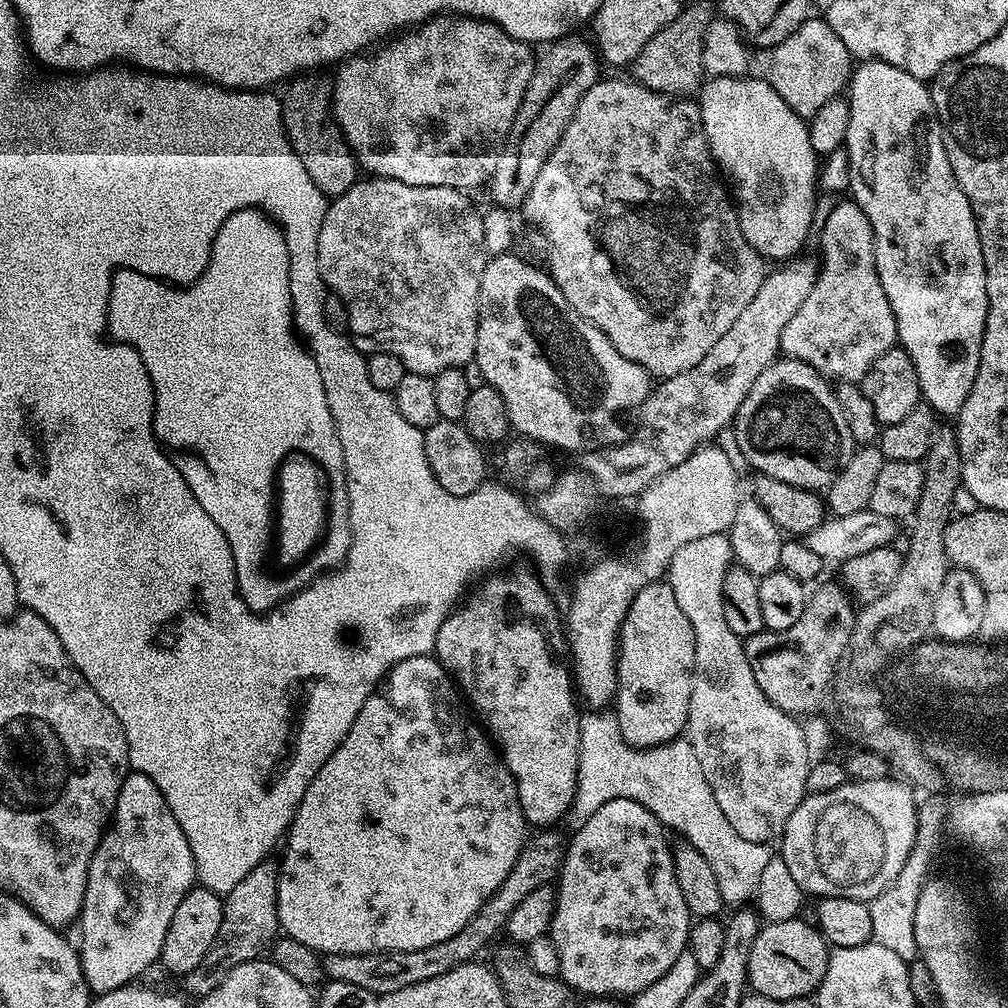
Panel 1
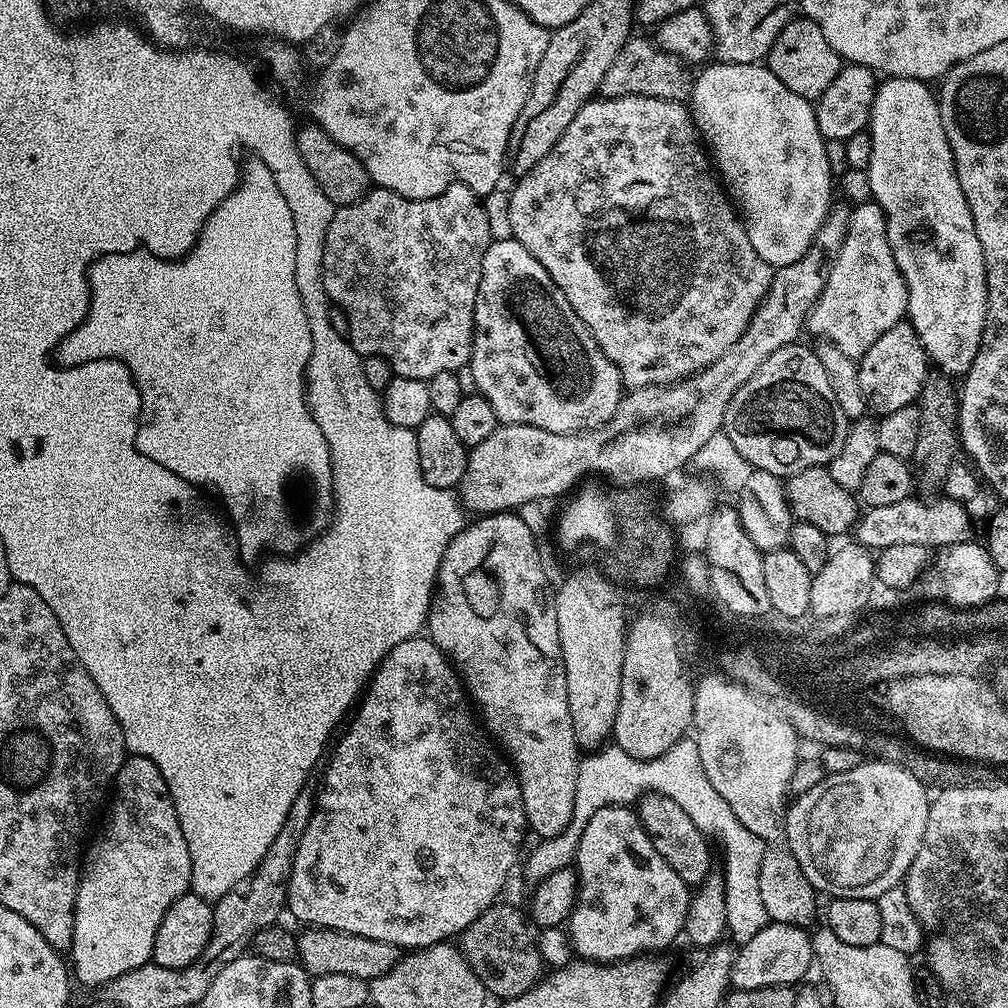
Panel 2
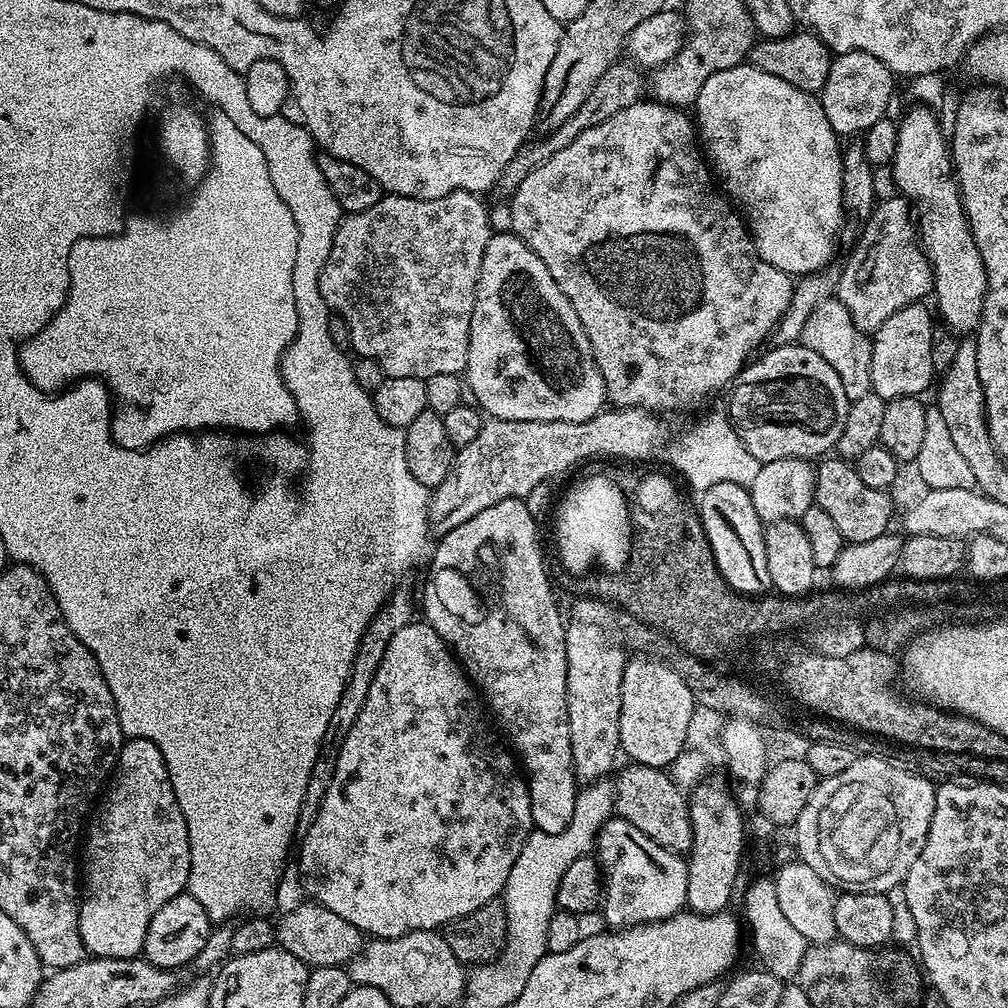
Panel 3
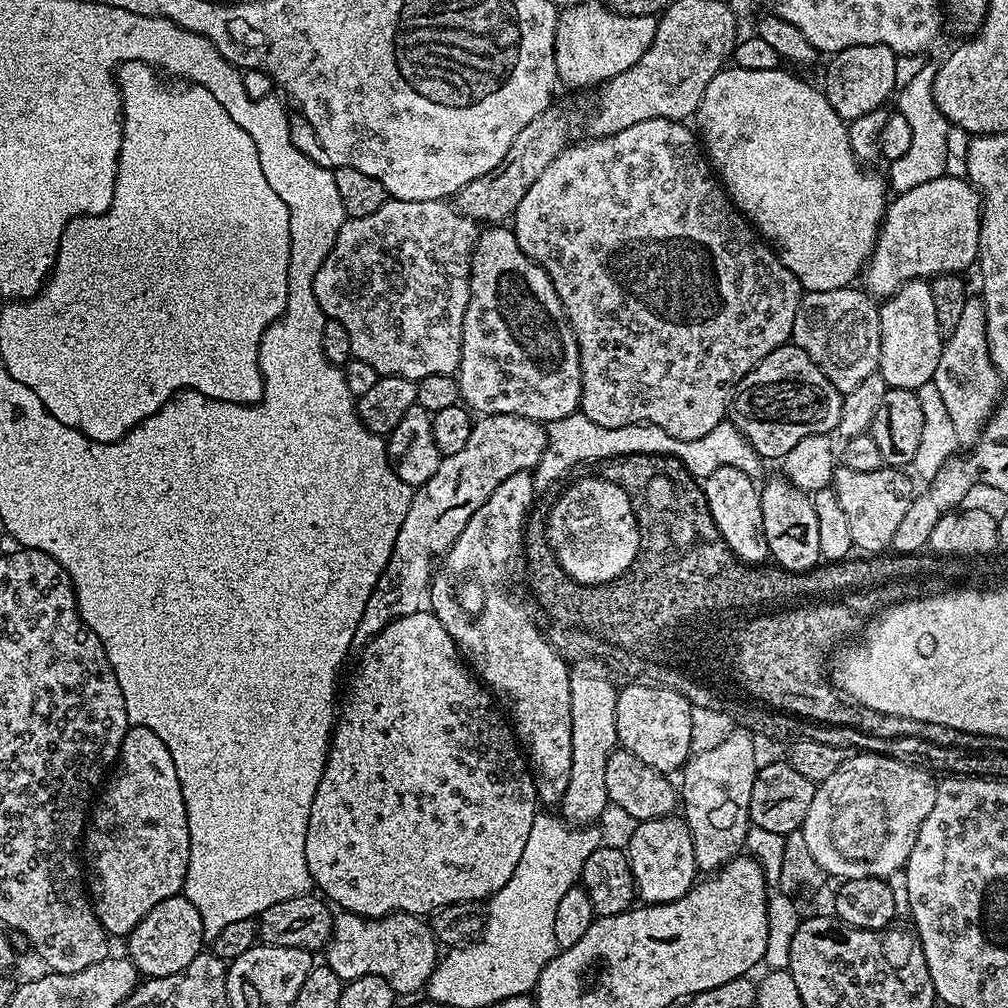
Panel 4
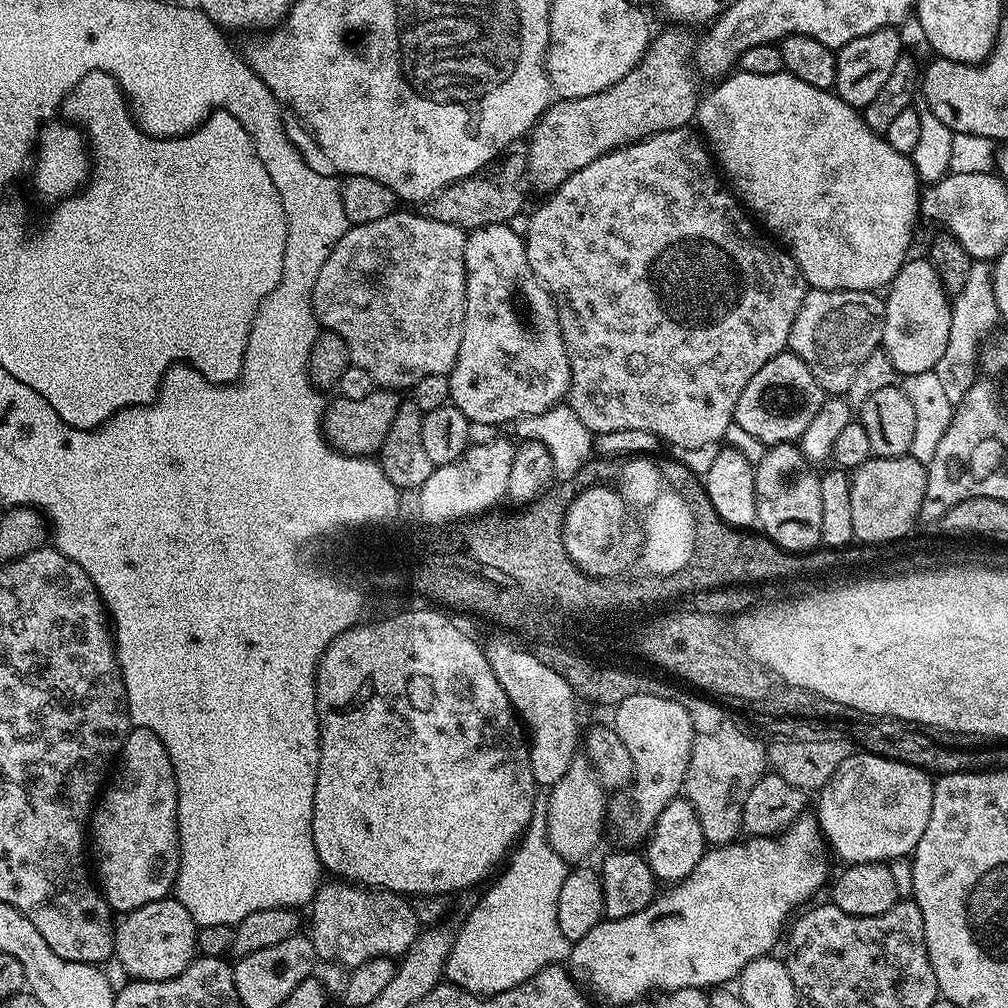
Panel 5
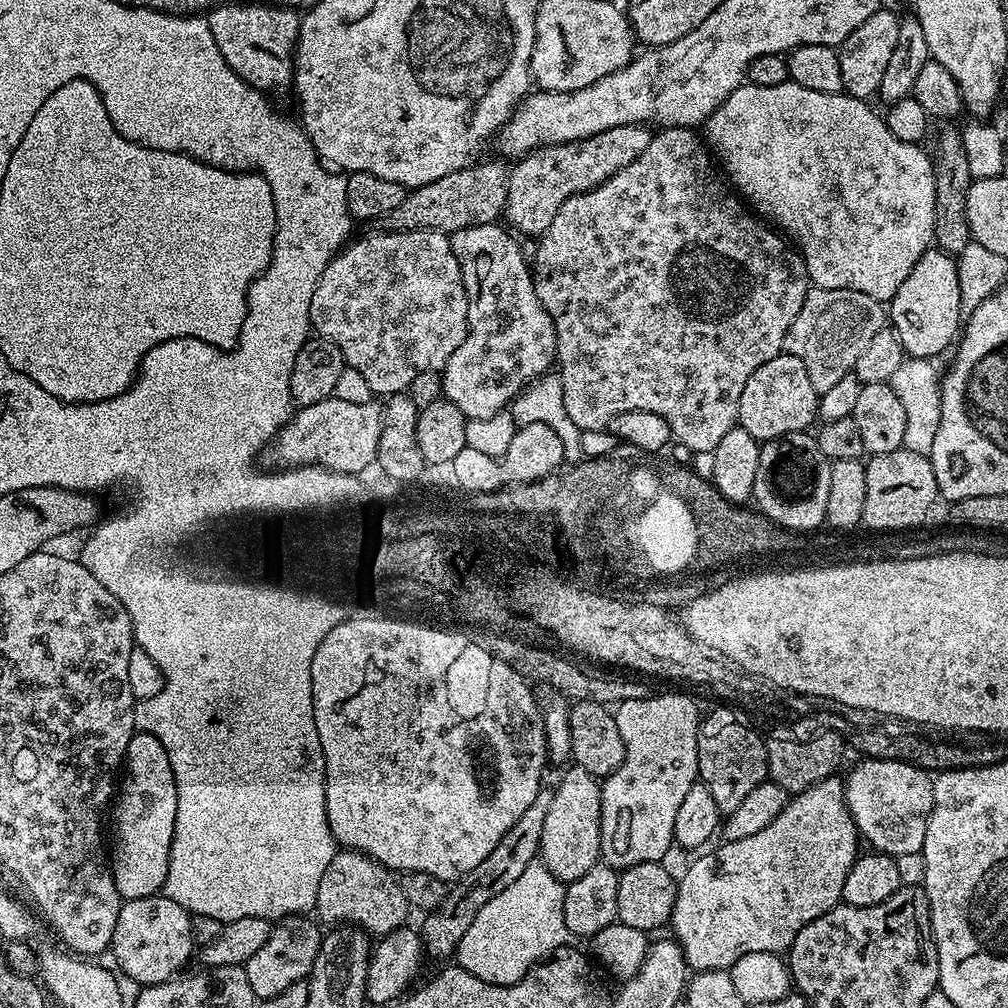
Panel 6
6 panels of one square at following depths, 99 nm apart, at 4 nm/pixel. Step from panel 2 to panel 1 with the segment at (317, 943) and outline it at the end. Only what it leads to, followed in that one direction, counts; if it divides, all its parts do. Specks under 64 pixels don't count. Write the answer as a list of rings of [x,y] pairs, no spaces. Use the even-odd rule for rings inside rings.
[[[540,830],[536,837],[529,839],[520,851],[518,862],[506,874],[506,882],[498,886],[498,890],[480,908],[480,913],[454,938],[446,938],[446,942],[438,942],[438,946],[426,946],[422,950],[406,950],[405,952],[371,952],[370,954],[334,954],[324,956],[324,975],[328,980],[338,982],[354,982],[354,986],[375,992],[382,997],[394,990],[404,990],[406,986],[414,986],[418,982],[426,982],[426,978],[438,978],[438,974],[446,974],[446,970],[454,970],[454,966],[462,966],[475,961],[476,956],[496,935],[503,933],[508,926],[510,914],[514,914],[514,906],[526,898],[526,894],[538,890],[538,886],[552,884],[560,875],[560,866],[564,862],[565,841],[560,841],[556,830]]]

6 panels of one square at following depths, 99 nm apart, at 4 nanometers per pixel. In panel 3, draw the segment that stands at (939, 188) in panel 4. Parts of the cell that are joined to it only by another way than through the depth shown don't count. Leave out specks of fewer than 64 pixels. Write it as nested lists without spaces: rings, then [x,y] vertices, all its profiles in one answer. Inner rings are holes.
[[[895,194],[888,199],[881,199],[873,207],[867,220],[863,221],[860,237],[856,240],[856,249],[852,257],[841,267],[836,281],[835,295],[850,310],[850,318],[862,331],[872,334],[890,314],[902,310],[907,304],[914,304],[925,299],[924,295],[932,292],[932,268],[924,256],[924,249],[918,243],[918,228],[914,223],[914,212],[905,197]]]

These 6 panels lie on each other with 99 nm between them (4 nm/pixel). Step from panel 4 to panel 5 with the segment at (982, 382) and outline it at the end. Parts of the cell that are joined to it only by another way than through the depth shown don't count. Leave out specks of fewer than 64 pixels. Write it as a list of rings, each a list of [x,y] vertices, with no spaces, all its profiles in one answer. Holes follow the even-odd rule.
[[[973,262],[970,275],[966,277],[966,286],[951,301],[951,306],[950,339],[947,340],[946,350],[942,353],[942,358],[938,358],[938,366],[934,370],[944,392],[955,406],[962,403],[970,386],[976,381],[981,351],[993,335],[992,327],[1001,323],[998,302],[994,302],[991,263]]]

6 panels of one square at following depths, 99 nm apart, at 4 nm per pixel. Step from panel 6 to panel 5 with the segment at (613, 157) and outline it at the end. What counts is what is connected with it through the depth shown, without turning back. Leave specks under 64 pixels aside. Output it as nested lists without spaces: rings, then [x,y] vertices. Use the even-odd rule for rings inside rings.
[[[668,26],[665,32],[657,36],[655,33],[636,68],[626,78],[614,82],[614,86],[586,98],[549,103],[527,141],[527,183],[543,194],[551,194],[570,174],[590,166],[594,158],[602,158],[607,152],[625,148],[656,132],[691,125],[698,103],[698,72],[693,64],[694,40],[684,32],[687,31]]]

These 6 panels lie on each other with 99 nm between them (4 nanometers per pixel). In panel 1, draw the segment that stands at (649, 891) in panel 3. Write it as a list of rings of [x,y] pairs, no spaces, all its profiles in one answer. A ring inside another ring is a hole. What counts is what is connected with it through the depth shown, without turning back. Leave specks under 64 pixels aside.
[[[614,798],[613,800],[608,800],[606,806],[598,806],[590,818],[586,818],[586,822],[578,829],[575,829],[571,833],[572,841],[569,839],[566,844],[566,851],[564,853],[564,862],[560,866],[560,875],[558,877],[558,883],[555,885],[556,889],[556,905],[554,906],[554,914],[552,915],[552,927],[550,929],[550,935],[552,941],[554,942],[555,949],[558,950],[558,962],[560,963],[560,974],[559,979],[563,980],[565,984],[568,985],[569,989],[573,993],[585,992],[583,995],[588,998],[631,998],[637,996],[642,990],[659,985],[661,983],[660,979],[675,966],[680,960],[680,955],[685,955],[686,949],[688,947],[688,930],[690,927],[690,913],[686,906],[686,901],[682,896],[682,891],[679,890],[678,878],[675,876],[675,862],[673,860],[673,849],[668,844],[668,840],[664,835],[666,835],[666,829],[663,824],[660,823],[659,818],[652,813],[649,808],[642,806],[638,802],[634,802],[630,798]]]

